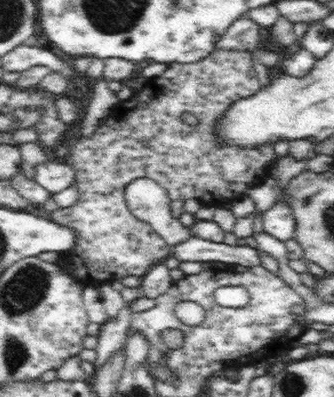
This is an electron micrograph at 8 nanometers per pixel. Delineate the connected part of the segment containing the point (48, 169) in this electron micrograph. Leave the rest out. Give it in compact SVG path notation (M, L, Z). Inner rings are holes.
M46 159L34 166L33 179L49 193L56 194L74 182L74 167L70 162L56 162Z

